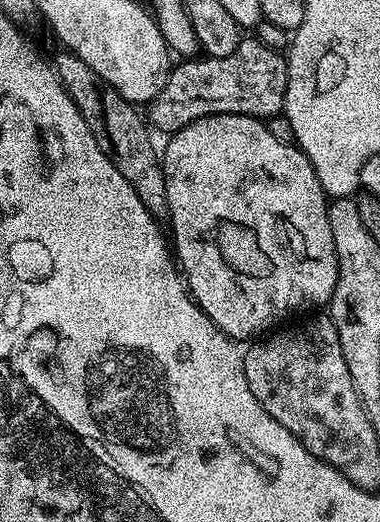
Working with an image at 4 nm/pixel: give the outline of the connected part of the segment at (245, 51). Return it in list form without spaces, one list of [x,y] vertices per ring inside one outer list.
[[[258,40],[240,41],[239,46],[229,56],[220,58],[196,57],[194,60],[183,60],[172,69],[165,80],[165,88],[157,92],[152,102],[146,103],[145,118],[152,131],[160,130],[163,136],[176,134],[181,128],[188,126],[193,120],[204,118],[210,114],[240,114],[266,120],[278,118],[283,114],[285,104],[285,88],[287,87],[287,59]]]

